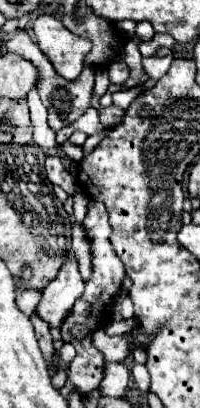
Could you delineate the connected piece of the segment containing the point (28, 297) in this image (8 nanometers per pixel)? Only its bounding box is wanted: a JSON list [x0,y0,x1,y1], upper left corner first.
[17,290,41,316]

